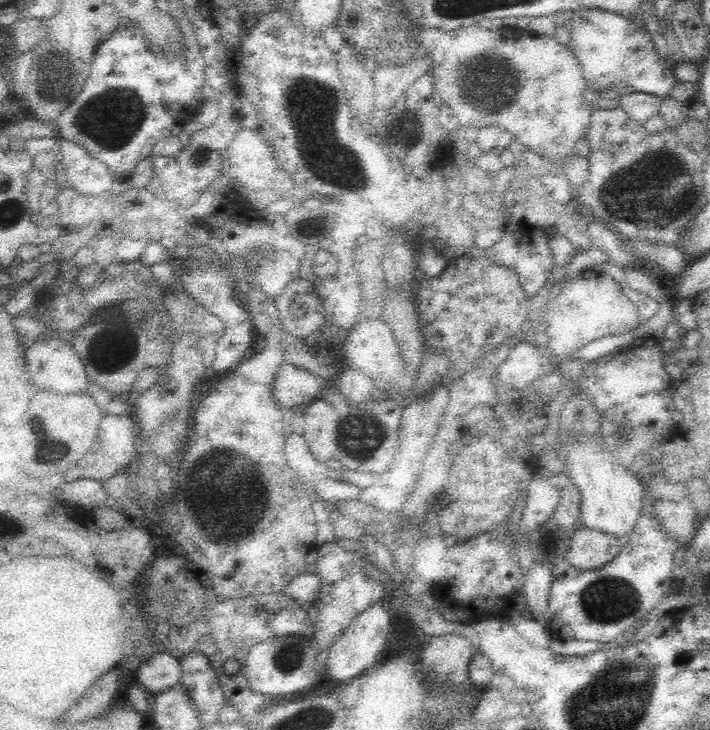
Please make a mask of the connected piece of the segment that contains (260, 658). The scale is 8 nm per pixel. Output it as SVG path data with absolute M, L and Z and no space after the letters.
M314 631L284 634L273 632L266 640L256 643L249 650L244 664L238 666L245 676L246 684L268 697L311 691L318 670L324 672L324 668L318 666L320 652L314 652L312 648L313 634Z

